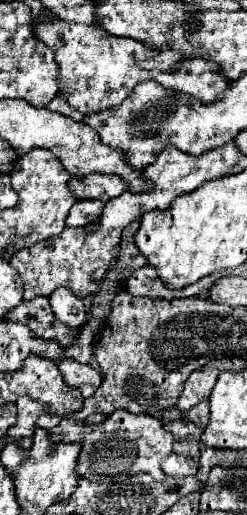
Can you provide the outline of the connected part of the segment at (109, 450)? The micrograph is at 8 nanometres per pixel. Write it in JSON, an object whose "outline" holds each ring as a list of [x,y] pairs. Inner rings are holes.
{"outline":[[[117,409],[113,411],[103,423],[83,427],[77,419],[63,419],[55,429],[49,431],[53,441],[63,443],[81,443],[81,455],[79,455],[79,467],[77,473],[91,481],[101,481],[105,475],[135,475],[135,473],[149,473],[155,481],[165,481],[165,473],[161,469],[161,463],[171,455],[173,447],[173,435],[169,431],[163,431],[163,425],[159,419],[151,415],[133,415],[129,411]]]}

